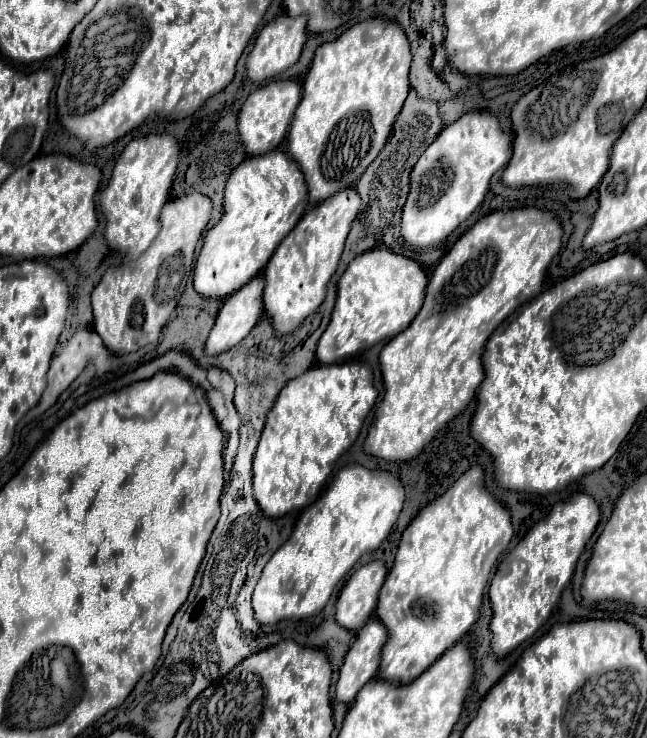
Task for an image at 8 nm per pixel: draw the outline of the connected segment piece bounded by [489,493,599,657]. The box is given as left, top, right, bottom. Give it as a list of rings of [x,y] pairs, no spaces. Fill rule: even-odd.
[[[575,493],[571,499],[559,501],[547,517],[537,521],[507,555],[507,559],[499,563],[489,587],[493,607],[493,619],[489,625],[493,635],[491,651],[497,657],[505,657],[515,651],[549,619],[563,589],[571,581],[577,559],[581,557],[585,543],[593,535],[597,523],[599,507],[595,499],[585,493]]]

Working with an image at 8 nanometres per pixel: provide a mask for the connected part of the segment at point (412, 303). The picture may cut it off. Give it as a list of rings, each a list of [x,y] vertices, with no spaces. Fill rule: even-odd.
[[[371,249],[357,255],[337,283],[337,301],[329,327],[319,339],[317,359],[335,363],[357,351],[391,339],[419,313],[427,287],[427,275],[419,263],[389,249]]]

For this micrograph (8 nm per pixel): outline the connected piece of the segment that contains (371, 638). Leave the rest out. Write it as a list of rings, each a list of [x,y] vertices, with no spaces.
[[[369,619],[355,635],[355,643],[345,655],[335,685],[335,695],[341,703],[349,705],[359,689],[377,675],[381,661],[381,647],[387,641],[387,629],[379,619]]]

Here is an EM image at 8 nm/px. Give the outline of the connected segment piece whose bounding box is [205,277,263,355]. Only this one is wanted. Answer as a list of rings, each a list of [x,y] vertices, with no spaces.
[[[255,277],[233,293],[217,313],[215,325],[205,341],[207,355],[219,355],[235,347],[263,315],[263,279]]]

